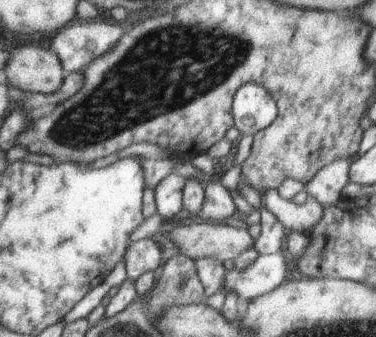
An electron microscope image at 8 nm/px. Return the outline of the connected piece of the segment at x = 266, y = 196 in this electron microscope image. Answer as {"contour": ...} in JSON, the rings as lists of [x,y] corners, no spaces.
{"contour":[[[267,188],[261,190],[261,202],[263,209],[279,218],[287,231],[291,233],[308,232],[313,224],[324,216],[324,208],[315,198],[308,196],[304,204],[295,204],[290,199],[282,198],[277,189]]]}

